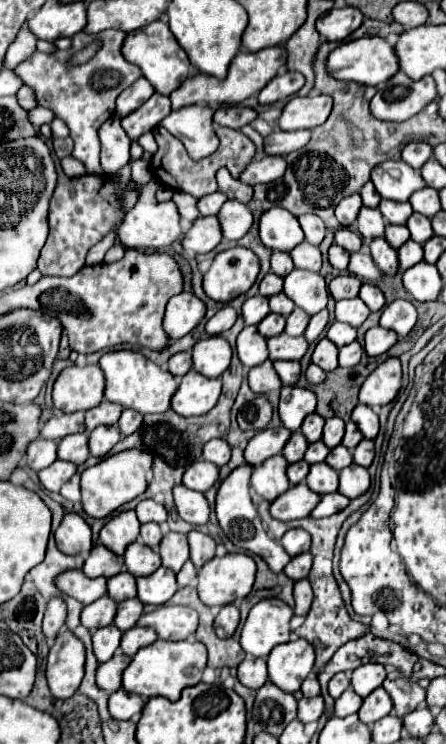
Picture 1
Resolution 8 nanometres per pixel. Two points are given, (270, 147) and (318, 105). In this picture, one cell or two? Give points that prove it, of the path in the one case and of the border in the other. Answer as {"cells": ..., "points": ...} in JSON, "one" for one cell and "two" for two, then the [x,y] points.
{"cells":"two","points":[[278,129],[284,131],[307,129],[312,131]]}

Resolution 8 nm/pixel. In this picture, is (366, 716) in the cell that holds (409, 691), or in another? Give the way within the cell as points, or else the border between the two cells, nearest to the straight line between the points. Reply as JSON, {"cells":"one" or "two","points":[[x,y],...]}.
{"cells":"two","points":[[382,687],[387,691],[387,694],[391,695],[391,700],[393,701],[394,708]]}

